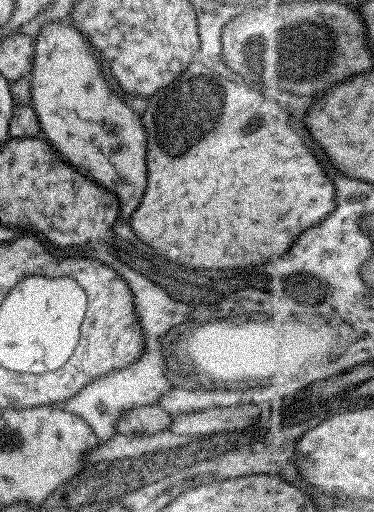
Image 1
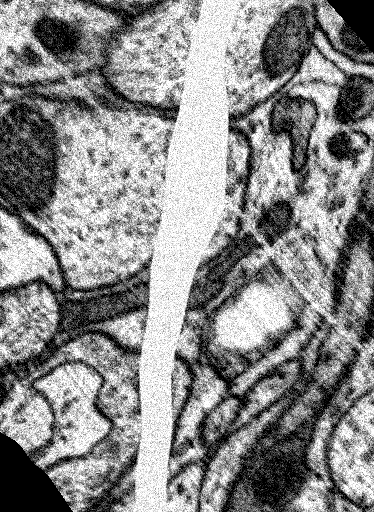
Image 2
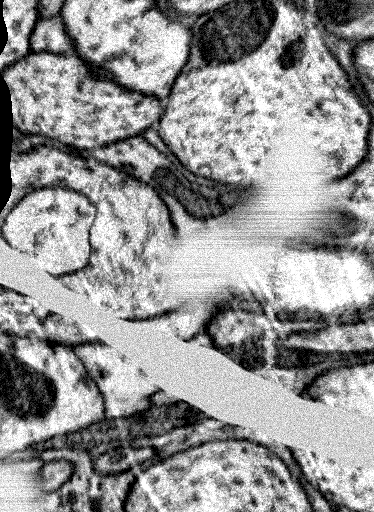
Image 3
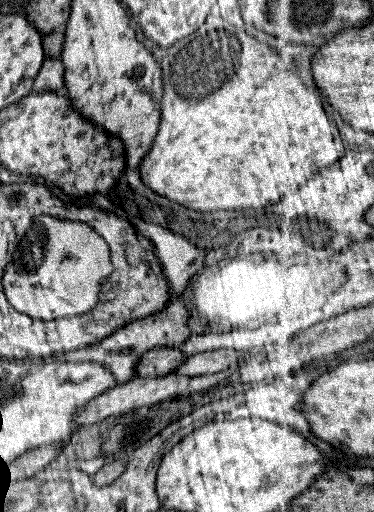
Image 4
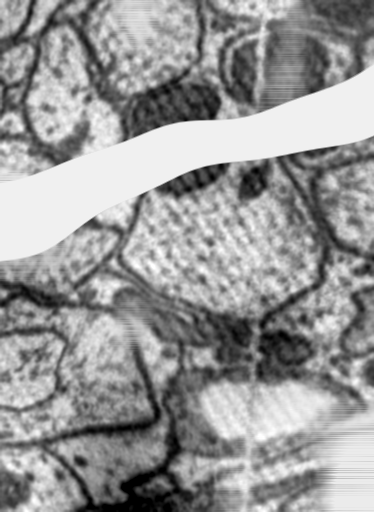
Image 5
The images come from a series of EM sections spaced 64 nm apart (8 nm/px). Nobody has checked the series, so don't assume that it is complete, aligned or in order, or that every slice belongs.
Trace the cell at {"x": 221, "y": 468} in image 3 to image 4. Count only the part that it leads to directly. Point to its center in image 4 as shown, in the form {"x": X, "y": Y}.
{"x": 233, "y": 471}

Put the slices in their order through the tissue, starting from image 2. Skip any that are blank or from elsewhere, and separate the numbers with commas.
2, 4, 1, 5, 3

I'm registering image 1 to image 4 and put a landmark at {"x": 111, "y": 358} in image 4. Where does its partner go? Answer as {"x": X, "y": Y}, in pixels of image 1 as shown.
{"x": 81, "y": 410}

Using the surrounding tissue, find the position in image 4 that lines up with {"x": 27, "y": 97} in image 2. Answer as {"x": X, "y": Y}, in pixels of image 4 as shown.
{"x": 242, "y": 34}

